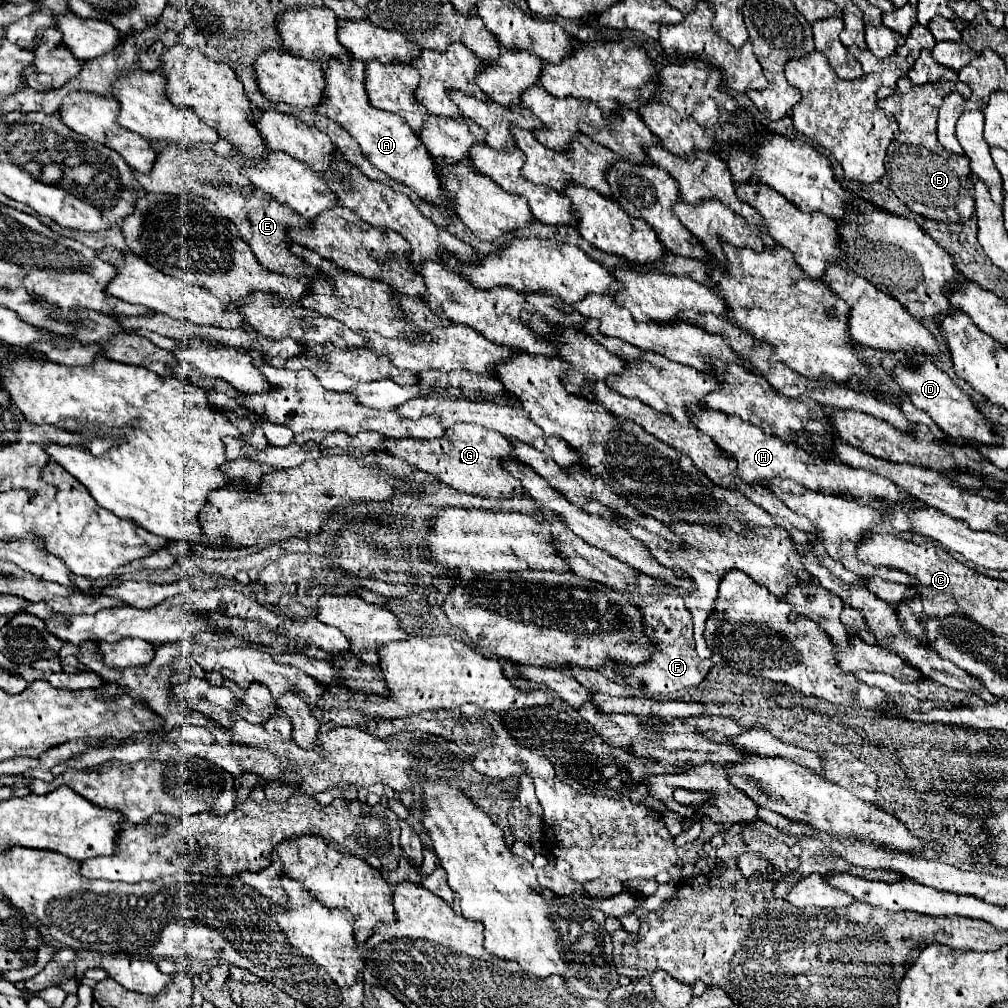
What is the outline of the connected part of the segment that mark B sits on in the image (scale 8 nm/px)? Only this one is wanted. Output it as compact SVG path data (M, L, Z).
M907 76L897 80L895 92L879 100L883 110L889 110L899 122L899 136L889 144L885 156L885 176L891 180L891 190L897 198L901 198L909 210L919 216L937 222L965 222L973 214L973 196L969 196L971 188L971 168L967 156L955 156L943 144L939 144L935 128L937 128L937 112L939 106L951 90L967 92L967 86L961 82L927 82L913 84Z

